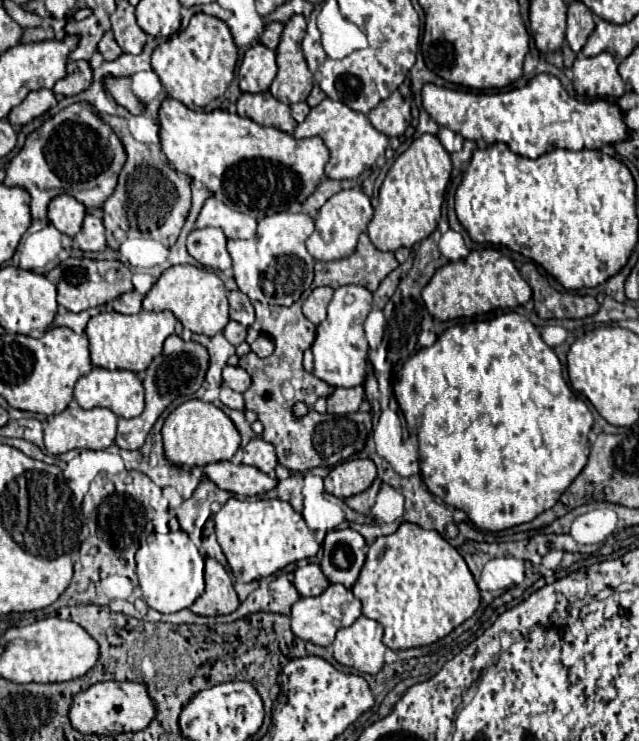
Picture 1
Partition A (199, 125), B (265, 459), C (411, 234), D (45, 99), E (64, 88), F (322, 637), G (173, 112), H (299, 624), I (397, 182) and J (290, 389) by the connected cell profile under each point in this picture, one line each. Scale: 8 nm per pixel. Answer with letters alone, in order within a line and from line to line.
A G
B
C I
D
E
F H
J

